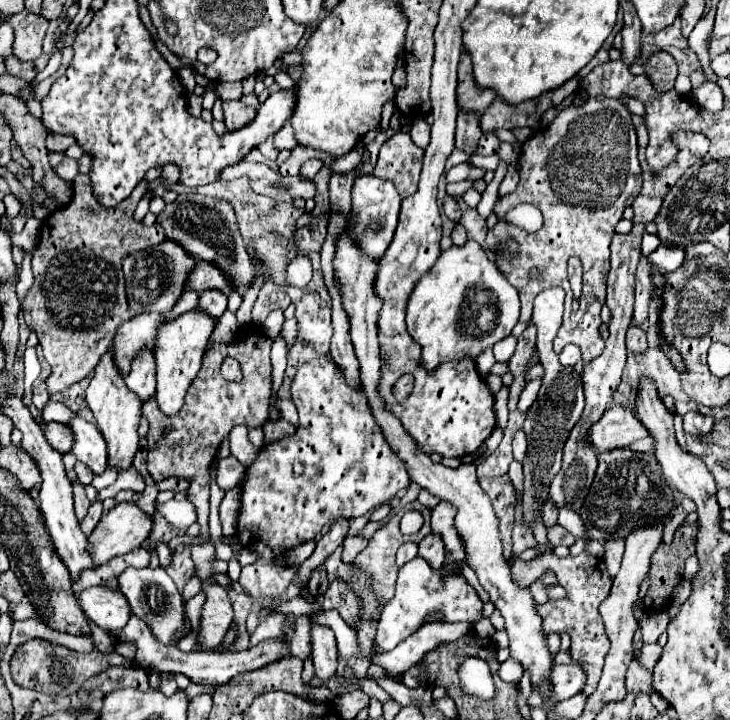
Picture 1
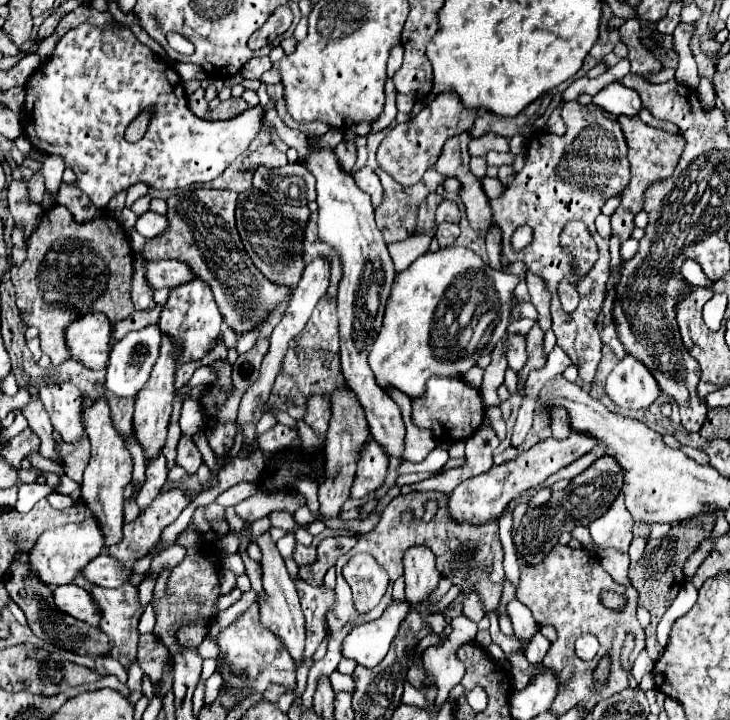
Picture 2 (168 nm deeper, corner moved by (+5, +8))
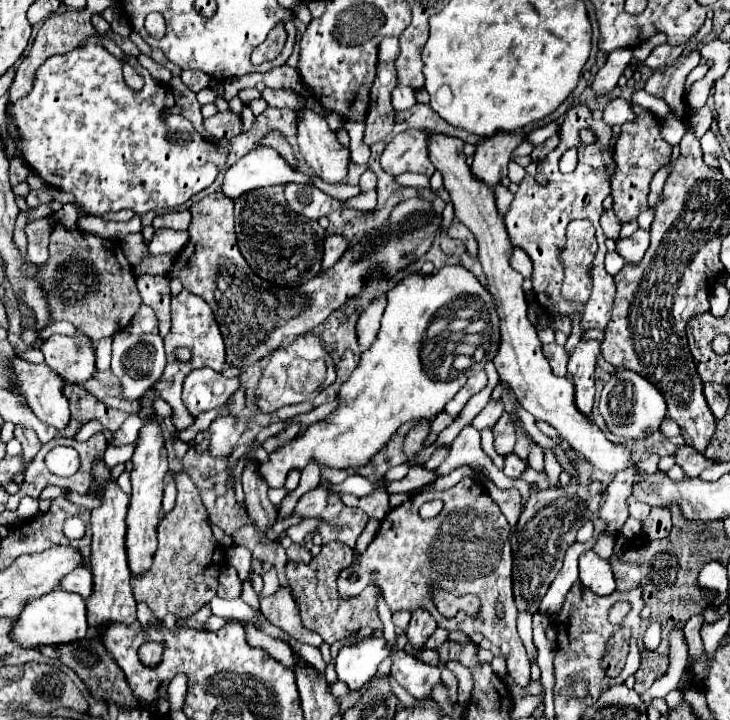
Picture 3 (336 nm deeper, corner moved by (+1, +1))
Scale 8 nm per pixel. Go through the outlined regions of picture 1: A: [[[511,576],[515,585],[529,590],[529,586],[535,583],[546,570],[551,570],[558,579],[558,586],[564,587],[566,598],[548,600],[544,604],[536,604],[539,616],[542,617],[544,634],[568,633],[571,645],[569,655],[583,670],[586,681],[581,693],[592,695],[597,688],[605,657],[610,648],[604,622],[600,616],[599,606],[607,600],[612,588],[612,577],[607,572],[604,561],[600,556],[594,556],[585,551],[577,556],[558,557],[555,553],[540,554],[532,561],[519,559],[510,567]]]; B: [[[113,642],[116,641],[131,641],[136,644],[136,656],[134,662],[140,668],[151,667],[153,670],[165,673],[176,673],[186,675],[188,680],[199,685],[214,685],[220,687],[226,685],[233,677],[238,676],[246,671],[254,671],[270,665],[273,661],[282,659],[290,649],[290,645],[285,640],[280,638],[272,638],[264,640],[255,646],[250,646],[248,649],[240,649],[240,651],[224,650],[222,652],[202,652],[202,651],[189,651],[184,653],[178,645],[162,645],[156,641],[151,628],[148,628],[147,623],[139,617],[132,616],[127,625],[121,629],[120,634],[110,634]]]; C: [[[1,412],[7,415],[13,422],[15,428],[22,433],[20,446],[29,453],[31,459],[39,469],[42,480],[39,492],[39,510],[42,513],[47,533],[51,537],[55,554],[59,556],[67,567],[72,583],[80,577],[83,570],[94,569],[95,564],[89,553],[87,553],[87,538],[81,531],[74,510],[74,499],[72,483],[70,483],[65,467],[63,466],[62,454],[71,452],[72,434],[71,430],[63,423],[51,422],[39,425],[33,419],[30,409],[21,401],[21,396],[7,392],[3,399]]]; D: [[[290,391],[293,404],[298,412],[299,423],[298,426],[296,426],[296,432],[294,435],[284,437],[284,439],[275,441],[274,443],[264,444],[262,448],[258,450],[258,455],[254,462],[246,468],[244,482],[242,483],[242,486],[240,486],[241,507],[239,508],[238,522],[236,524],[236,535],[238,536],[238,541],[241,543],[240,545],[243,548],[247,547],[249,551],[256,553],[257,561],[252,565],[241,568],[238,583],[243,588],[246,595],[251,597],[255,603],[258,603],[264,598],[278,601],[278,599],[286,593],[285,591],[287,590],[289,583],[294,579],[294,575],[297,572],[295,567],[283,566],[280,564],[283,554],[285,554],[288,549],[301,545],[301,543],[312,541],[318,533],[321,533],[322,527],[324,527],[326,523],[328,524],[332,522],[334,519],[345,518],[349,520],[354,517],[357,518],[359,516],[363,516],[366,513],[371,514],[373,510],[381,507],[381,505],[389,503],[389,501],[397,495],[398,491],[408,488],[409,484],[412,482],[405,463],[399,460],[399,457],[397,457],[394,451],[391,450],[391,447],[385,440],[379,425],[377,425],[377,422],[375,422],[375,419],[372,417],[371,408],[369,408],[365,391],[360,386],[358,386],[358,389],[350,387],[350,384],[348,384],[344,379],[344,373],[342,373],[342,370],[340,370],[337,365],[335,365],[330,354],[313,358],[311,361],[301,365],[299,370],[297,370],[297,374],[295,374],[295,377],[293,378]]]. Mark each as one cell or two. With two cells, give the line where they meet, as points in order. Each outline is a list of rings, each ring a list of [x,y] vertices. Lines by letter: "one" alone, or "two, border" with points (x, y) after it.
A: one
B: one
C: two, border (42, 425), (42, 434), (46, 442), (61, 454)
D: one

